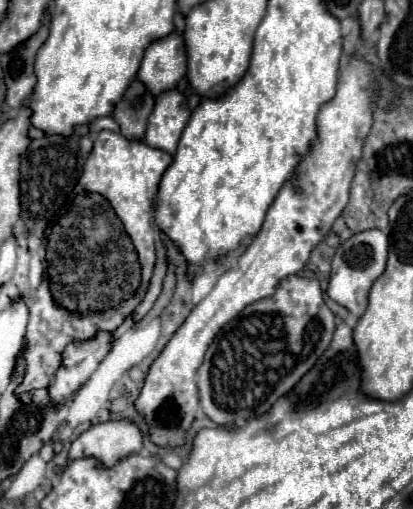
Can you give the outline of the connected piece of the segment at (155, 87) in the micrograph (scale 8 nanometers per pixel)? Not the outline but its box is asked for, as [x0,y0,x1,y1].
[138,32,188,94]

